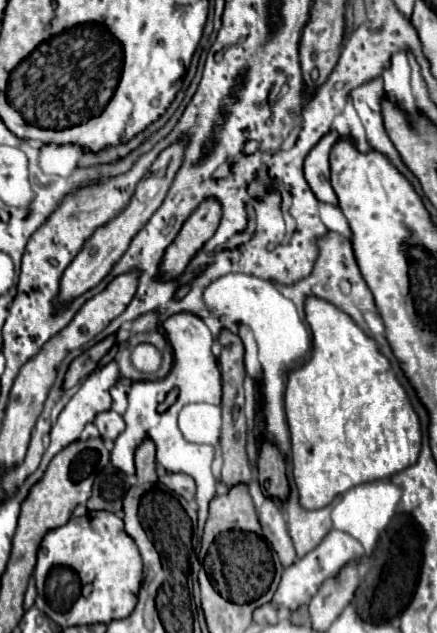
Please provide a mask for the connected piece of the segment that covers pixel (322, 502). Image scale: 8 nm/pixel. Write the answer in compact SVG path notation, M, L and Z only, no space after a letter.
M310 296L306 300L306 320L310 324L310 330L312 330L312 352L310 352L310 358L298 368L298 370L292 370L288 374L288 384L286 384L286 416L288 416L288 426L290 426L290 436L292 436L292 474L294 474L294 482L298 486L298 492L300 492L300 502L304 508L308 510L318 510L318 508L324 508L328 504L332 504L332 500L338 496L338 494L344 494L346 490L350 490L352 486L358 486L358 484L364 484L364 482L372 482L372 480L382 480L382 478L390 478L392 474L400 472L402 468L408 468L412 466L416 460L418 460L418 454L420 454L420 422L418 422L418 416L404 392L404 388L400 386L388 358L380 352L378 344L346 314L342 312L340 308L336 308L334 304L326 302L326 300L320 300L316 296Z

